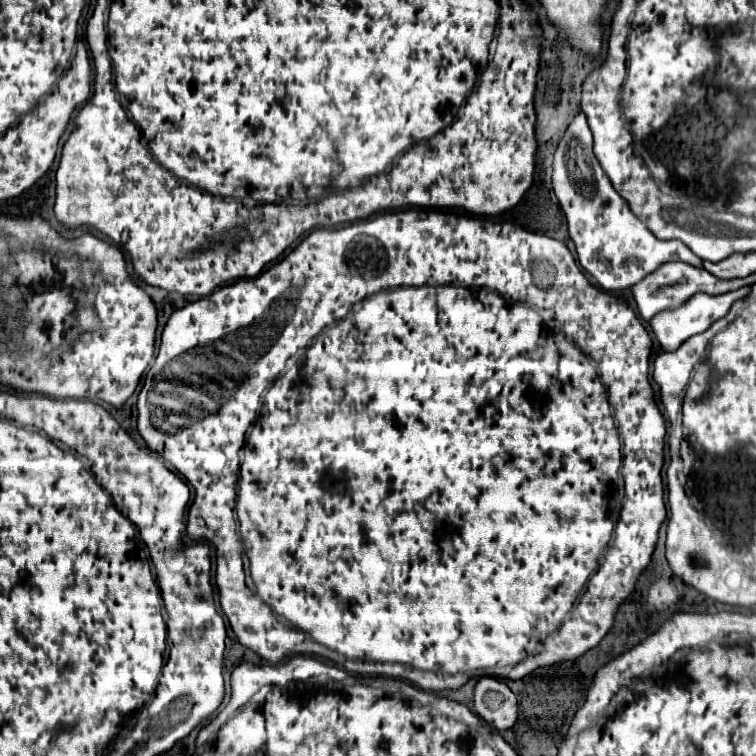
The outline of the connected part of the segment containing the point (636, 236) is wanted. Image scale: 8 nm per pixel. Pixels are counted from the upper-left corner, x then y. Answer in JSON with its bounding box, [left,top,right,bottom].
[553,112,703,290]

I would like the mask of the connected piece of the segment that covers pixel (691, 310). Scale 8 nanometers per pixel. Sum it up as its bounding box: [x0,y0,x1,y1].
[651,286,751,352]

